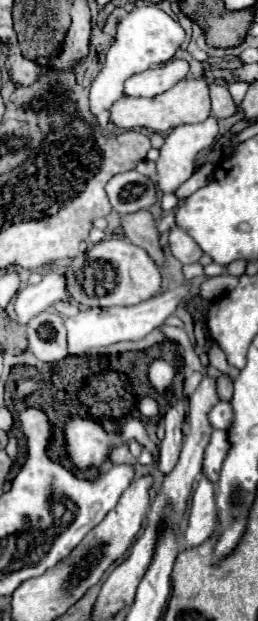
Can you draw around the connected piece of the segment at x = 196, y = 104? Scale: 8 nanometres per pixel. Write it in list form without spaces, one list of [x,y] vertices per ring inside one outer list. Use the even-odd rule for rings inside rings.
[[[210,71],[206,73],[206,77],[202,79],[184,79],[178,81],[172,89],[150,97],[150,99],[136,99],[136,97],[120,97],[120,101],[116,101],[110,107],[110,121],[122,129],[136,129],[136,127],[146,127],[154,133],[162,133],[162,131],[170,131],[176,129],[176,125],[188,125],[188,123],[200,123],[206,121],[210,117],[210,95],[208,95],[208,85],[212,79],[218,77],[218,71]]]

